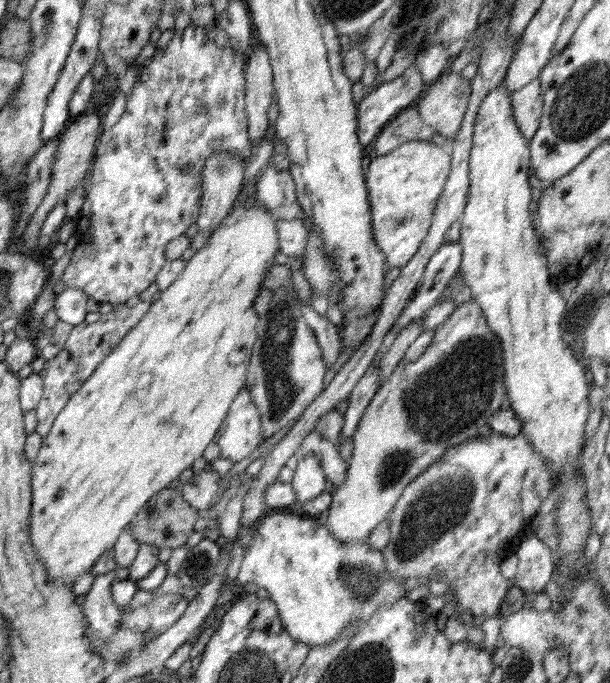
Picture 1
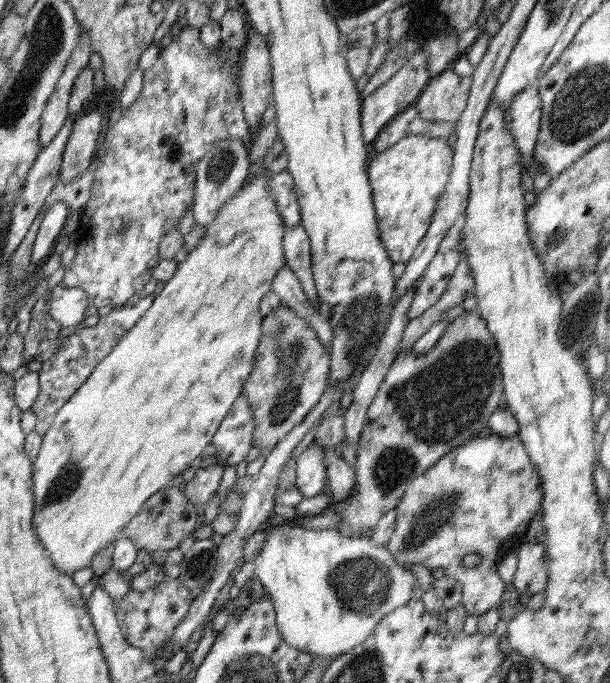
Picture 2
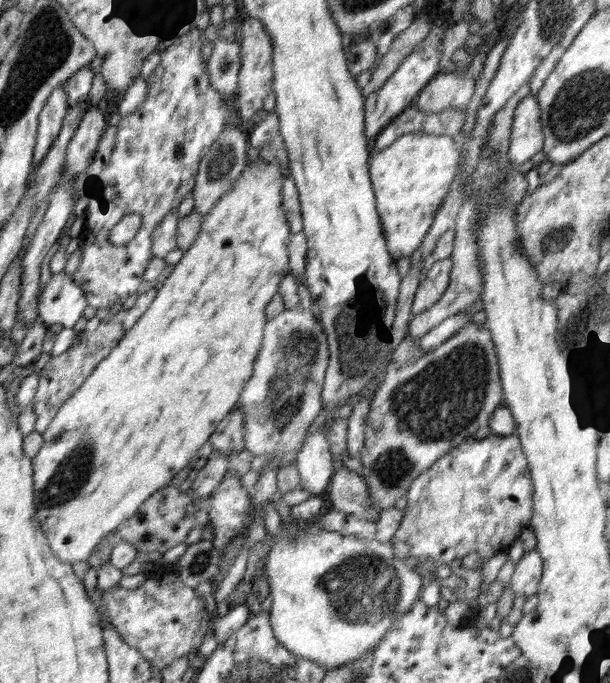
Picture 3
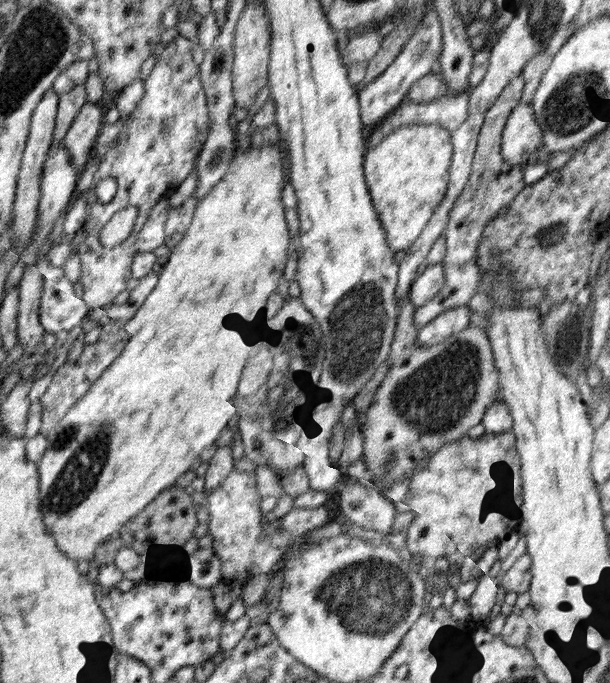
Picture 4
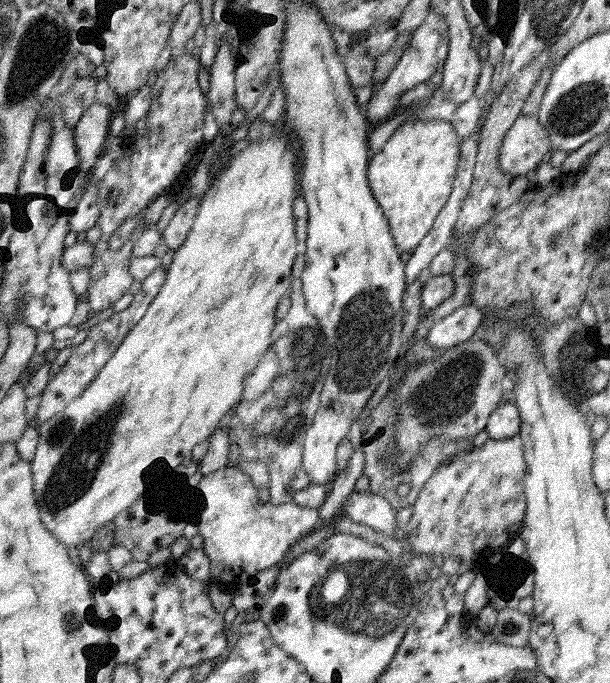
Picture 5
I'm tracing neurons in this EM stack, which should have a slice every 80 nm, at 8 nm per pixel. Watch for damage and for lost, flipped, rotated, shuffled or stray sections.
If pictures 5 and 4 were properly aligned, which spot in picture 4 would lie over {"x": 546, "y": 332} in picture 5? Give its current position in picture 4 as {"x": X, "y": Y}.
{"x": 541, "y": 328}

